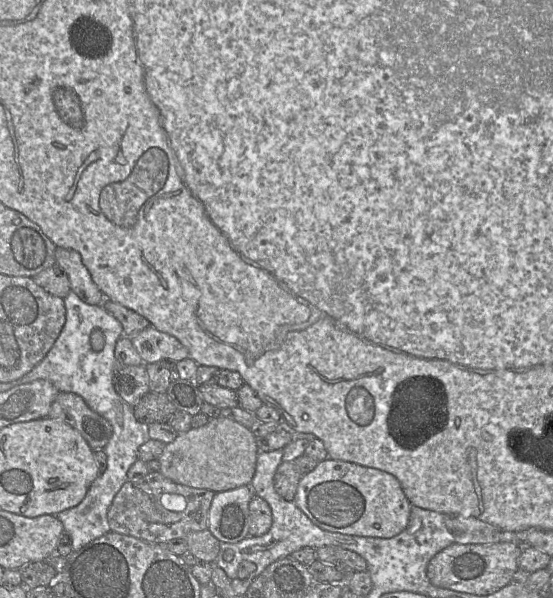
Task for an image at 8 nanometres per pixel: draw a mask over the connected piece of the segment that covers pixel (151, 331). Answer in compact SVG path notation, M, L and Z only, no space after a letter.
M153 326L130 337L143 364L156 363L163 359L180 361L189 357L188 349L177 338Z

